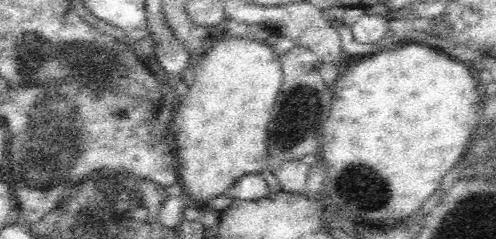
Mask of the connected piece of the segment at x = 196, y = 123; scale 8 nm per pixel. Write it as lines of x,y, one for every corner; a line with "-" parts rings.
244,34
241,37
243,39
223,39
202,52
201,59
195,67
191,67
194,70
194,80
191,87
188,87
186,97
178,100
177,107
173,109
170,132
174,134
177,172
185,191
184,196
191,204
207,203
223,196
241,177
267,169
267,125
271,117
269,113
281,91
281,60
273,46
264,41
246,38

